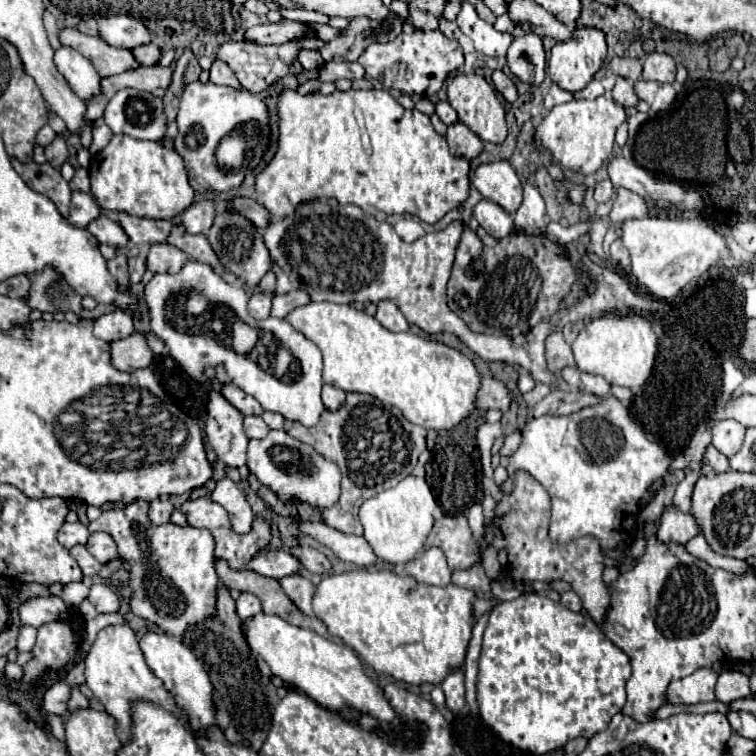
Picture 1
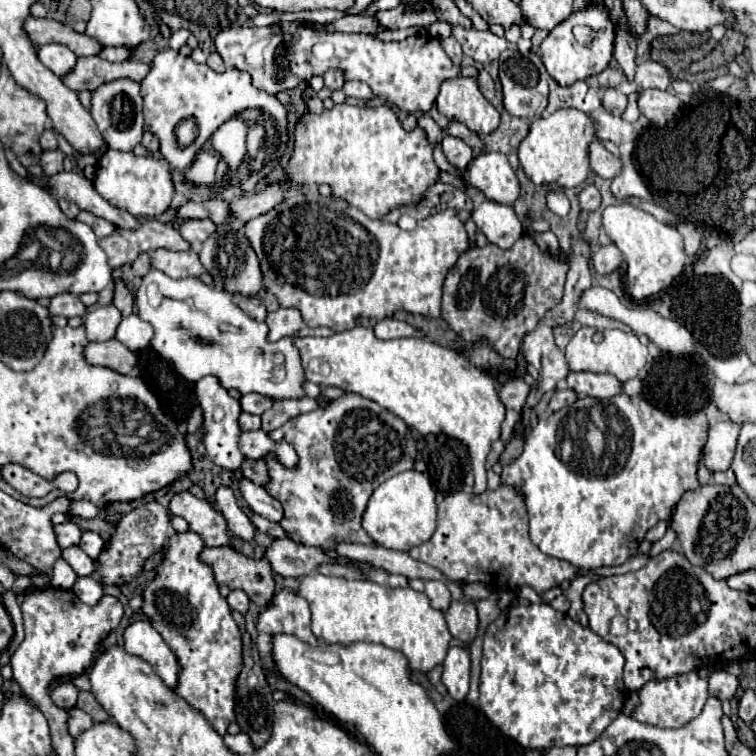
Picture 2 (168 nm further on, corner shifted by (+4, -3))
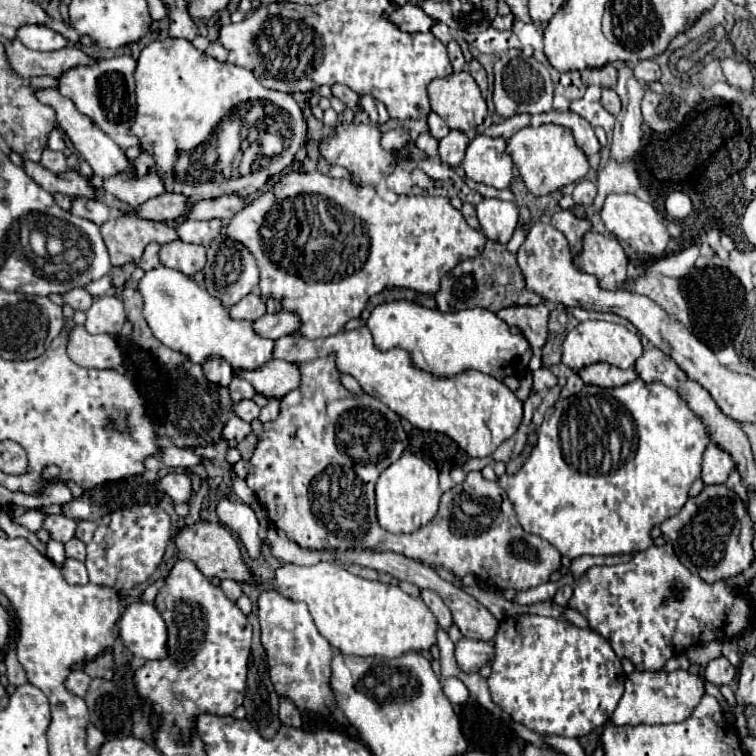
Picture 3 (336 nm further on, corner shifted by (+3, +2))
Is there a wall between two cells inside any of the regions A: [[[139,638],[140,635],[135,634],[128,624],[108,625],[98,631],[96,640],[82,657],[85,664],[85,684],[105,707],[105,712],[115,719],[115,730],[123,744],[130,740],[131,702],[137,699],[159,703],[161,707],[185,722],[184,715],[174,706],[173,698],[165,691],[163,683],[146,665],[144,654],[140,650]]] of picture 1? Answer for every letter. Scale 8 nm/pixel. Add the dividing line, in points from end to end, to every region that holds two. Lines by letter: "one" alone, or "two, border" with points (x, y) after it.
A: one

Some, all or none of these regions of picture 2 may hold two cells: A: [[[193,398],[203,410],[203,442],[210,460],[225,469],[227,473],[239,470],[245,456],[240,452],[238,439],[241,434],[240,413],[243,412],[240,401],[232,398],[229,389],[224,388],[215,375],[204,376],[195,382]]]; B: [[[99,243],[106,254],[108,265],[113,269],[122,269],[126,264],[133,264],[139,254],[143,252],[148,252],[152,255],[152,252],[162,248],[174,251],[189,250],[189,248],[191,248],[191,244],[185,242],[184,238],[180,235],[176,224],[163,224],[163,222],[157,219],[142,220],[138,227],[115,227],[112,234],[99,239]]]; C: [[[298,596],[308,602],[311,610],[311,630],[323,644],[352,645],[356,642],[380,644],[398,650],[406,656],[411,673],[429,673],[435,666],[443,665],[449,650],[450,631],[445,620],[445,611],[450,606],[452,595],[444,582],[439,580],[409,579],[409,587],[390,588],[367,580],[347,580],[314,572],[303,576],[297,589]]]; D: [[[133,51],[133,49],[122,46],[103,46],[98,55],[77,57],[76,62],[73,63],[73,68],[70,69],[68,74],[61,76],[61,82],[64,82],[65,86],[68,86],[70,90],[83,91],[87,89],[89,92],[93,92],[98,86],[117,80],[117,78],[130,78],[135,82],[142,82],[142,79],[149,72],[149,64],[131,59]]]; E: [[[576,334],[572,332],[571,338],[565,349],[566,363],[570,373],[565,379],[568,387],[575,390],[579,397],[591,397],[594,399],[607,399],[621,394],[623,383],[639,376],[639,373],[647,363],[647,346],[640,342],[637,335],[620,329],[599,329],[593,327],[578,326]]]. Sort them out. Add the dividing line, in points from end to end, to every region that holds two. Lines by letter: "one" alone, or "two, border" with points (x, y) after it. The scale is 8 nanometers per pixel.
A: one
B: one
C: two, border (408, 587), (423, 593), (434, 607), (444, 611)
D: two, border (98, 55), (109, 61), (130, 59)
E: two, border (571, 371), (607, 372), (614, 375), (622, 383)

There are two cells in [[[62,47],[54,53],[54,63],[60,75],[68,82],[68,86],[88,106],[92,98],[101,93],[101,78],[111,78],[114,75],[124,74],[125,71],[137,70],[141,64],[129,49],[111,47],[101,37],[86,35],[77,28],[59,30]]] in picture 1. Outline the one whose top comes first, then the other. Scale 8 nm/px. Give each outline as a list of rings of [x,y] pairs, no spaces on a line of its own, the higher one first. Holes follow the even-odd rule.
[[[77,28],[59,30],[59,38],[63,46],[72,47],[89,59],[101,78],[111,78],[141,67],[131,50],[111,47],[101,37],[91,37],[91,35],[81,33]]]
[[[62,46],[54,53],[54,63],[60,75],[68,82],[68,86],[80,98],[81,102],[88,106],[92,98],[101,93],[101,75],[97,73],[92,62],[84,55],[72,49]]]

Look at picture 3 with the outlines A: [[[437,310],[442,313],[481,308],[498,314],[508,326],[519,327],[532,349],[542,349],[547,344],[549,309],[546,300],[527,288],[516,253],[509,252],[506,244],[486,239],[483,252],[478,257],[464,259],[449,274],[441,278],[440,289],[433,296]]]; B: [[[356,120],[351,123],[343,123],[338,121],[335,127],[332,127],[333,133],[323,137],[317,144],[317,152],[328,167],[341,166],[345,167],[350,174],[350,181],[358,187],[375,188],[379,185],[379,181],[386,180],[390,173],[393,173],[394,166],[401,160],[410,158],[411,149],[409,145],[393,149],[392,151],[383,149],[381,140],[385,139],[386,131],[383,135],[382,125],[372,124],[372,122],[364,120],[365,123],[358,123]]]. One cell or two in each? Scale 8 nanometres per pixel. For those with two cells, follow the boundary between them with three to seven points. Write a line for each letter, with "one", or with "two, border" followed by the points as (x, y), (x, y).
A: two, border (544, 304), (509, 305), (497, 313)
B: one

